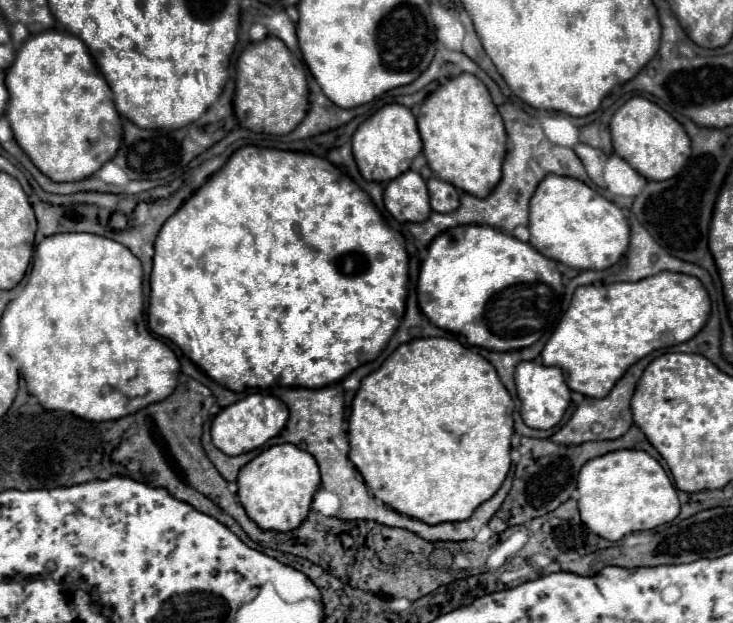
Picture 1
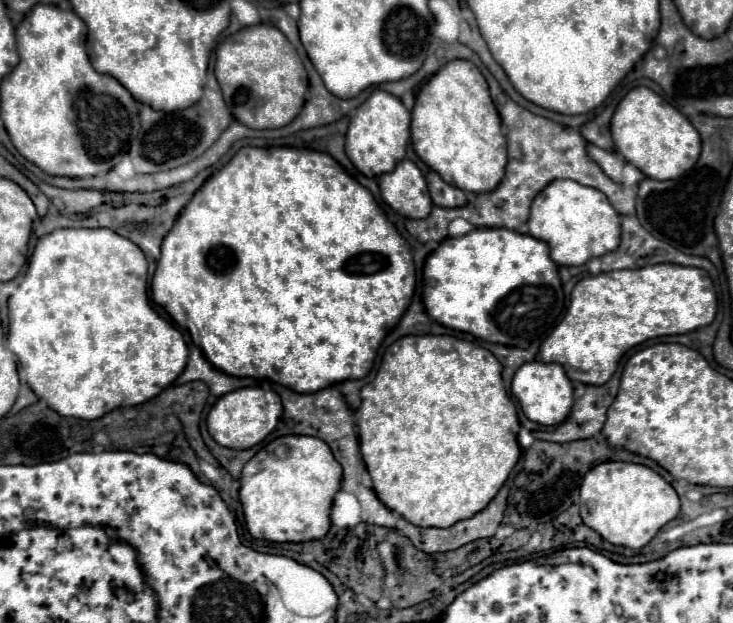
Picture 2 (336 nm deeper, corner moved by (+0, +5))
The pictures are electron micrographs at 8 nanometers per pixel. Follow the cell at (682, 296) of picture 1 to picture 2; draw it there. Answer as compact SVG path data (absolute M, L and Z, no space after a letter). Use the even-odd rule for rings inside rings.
M655 264L637 270L615 270L579 280L571 292L571 304L565 318L543 340L539 358L543 362L557 362L565 368L567 376L575 382L601 386L617 370L617 362L633 346L669 334L687 334L713 322L717 314L717 296L709 274L701 268L679 264Z

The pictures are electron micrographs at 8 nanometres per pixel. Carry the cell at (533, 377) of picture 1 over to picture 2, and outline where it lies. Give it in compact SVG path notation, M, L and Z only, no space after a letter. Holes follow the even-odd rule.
M539 360L523 364L513 376L511 392L519 400L525 416L543 426L561 424L573 406L573 384L567 378L565 370L561 370L557 364L545 364Z

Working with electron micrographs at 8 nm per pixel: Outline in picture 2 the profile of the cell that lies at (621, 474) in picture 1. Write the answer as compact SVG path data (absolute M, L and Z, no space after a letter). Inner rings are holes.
M601 462L581 482L581 518L607 542L627 548L645 546L669 520L679 514L675 488L655 470L633 462Z

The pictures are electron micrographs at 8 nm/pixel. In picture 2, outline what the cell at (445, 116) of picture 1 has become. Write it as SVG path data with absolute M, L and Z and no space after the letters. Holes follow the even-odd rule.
M451 60L421 88L413 108L411 142L429 168L465 192L491 192L501 182L507 164L501 118L473 62Z

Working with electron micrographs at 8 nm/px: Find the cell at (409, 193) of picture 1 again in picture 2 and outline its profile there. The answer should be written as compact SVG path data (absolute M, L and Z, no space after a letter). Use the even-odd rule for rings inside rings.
M401 160L389 174L379 176L383 200L401 216L427 218L433 202L421 170L411 160Z

